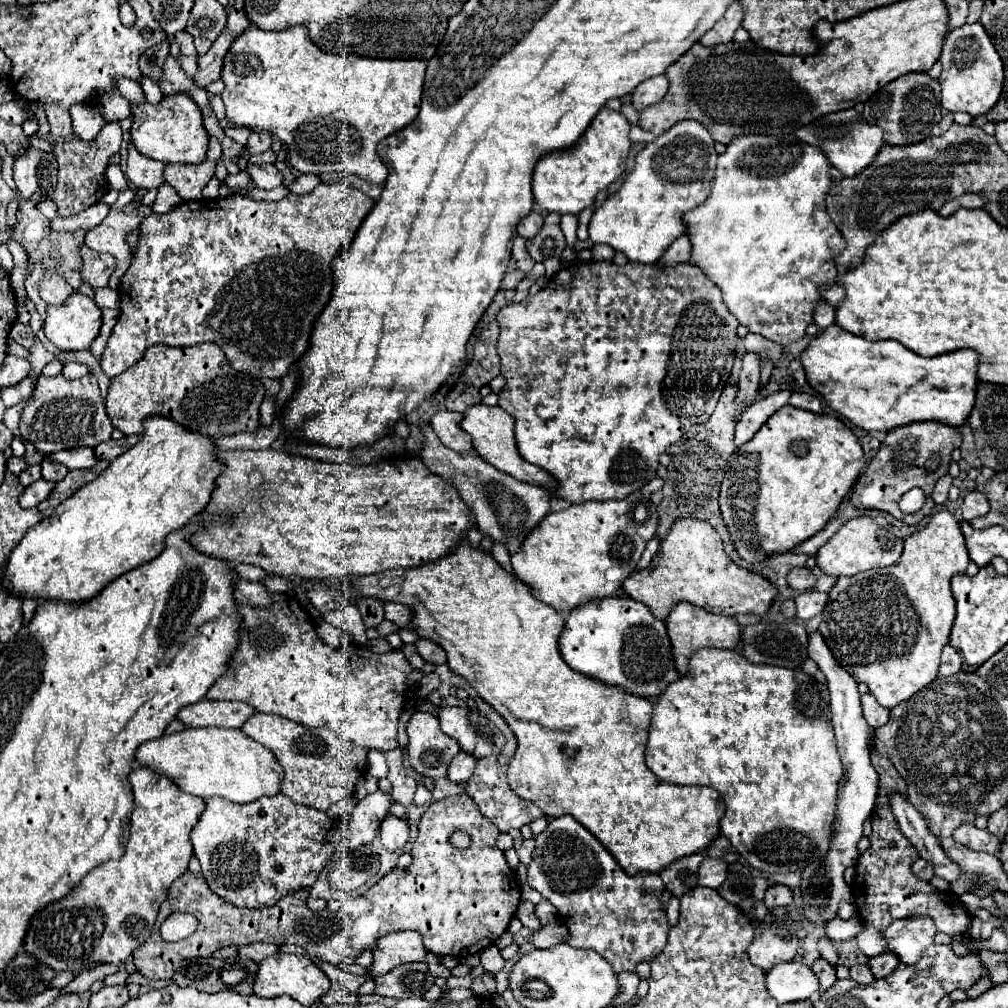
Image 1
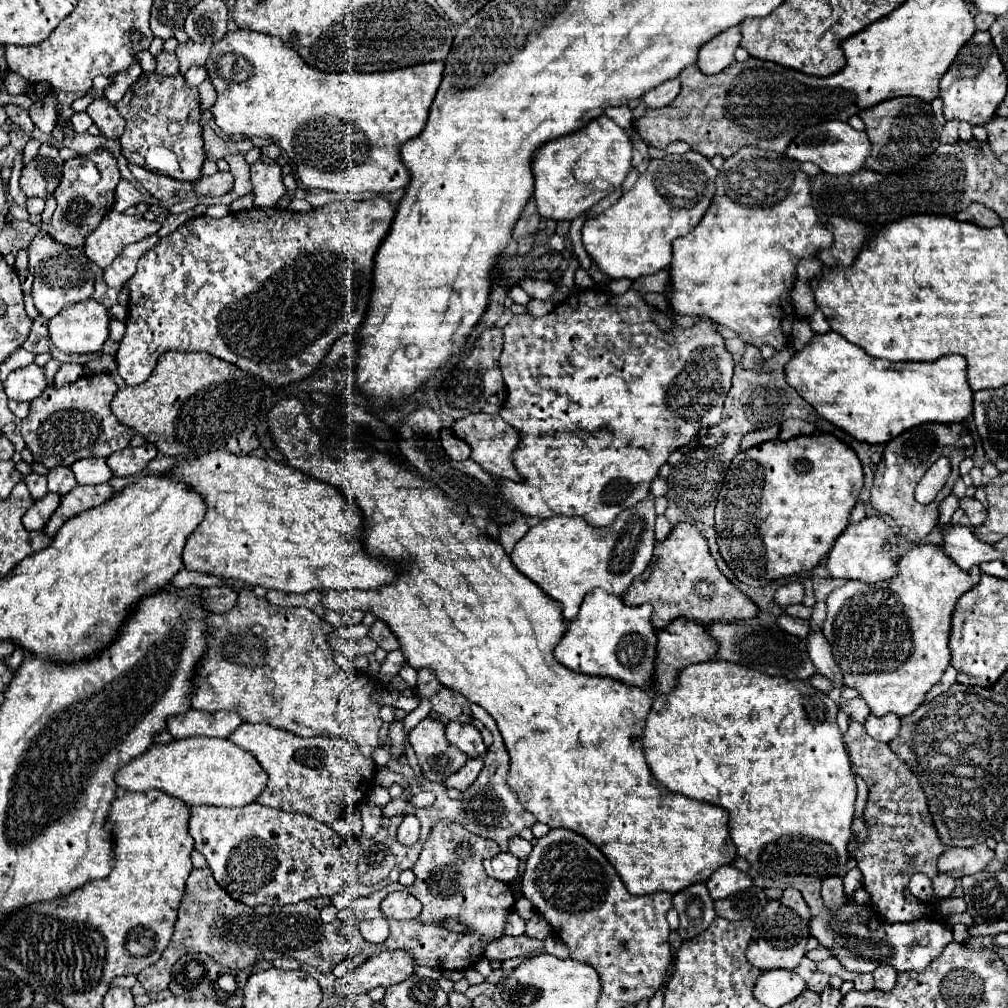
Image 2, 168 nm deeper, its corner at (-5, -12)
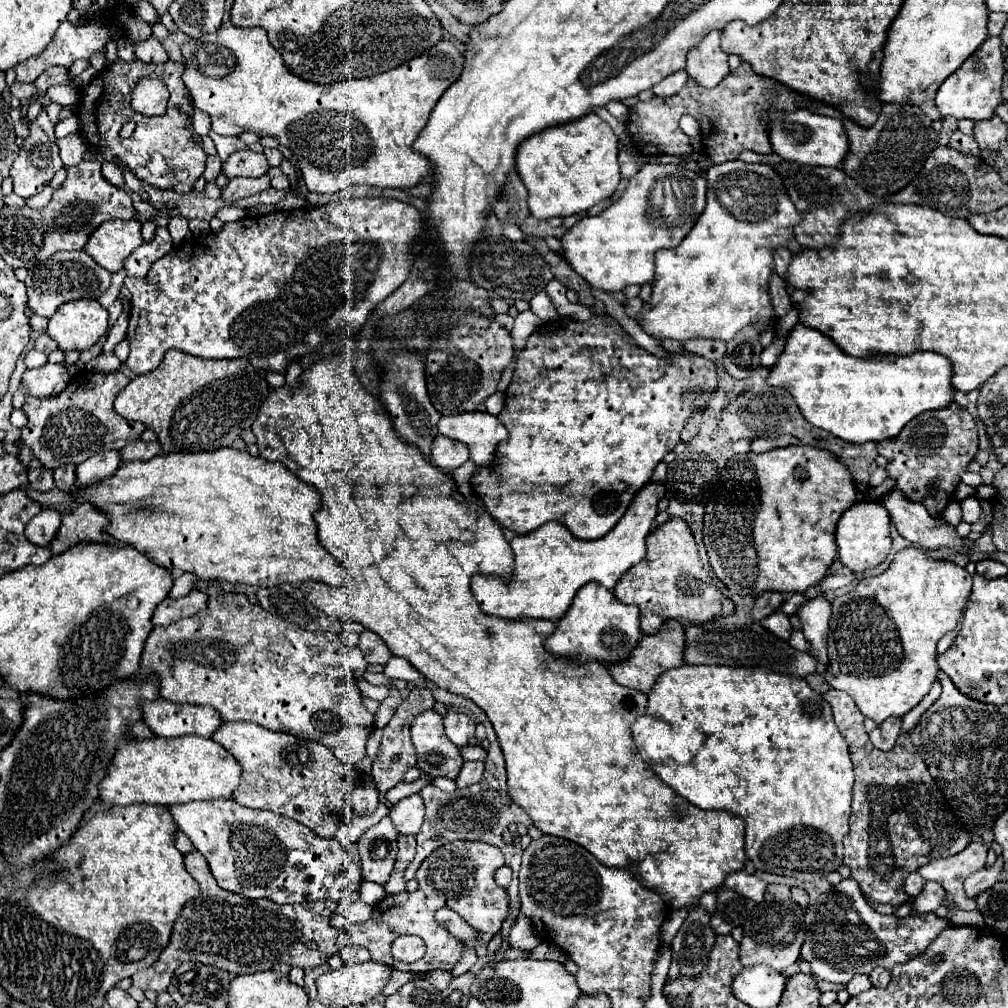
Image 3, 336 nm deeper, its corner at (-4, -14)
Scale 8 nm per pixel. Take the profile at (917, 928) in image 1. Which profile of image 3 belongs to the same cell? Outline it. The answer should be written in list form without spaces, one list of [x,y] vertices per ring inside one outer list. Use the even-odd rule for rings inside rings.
[[[842,880],[840,884],[832,886],[830,892],[822,894],[814,904],[810,904],[806,908],[806,928],[808,928],[808,936],[802,944],[802,952],[800,956],[810,962],[812,966],[812,974],[834,982],[834,984],[846,984],[854,974],[870,974],[874,968],[882,966],[882,968],[892,968],[894,964],[902,964],[918,954],[922,954],[926,950],[926,946],[944,930],[950,926],[948,920],[938,918],[934,912],[928,914],[910,914],[904,918],[898,916],[884,916],[878,914],[872,906],[866,904],[864,896],[858,890],[858,884],[854,880]]]

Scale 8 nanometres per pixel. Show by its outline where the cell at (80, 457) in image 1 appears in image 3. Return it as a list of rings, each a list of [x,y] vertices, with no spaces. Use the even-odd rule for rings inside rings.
[[[110,450],[108,454],[96,454],[88,460],[84,460],[80,466],[76,466],[78,484],[92,484],[96,480],[104,480],[116,472],[120,466],[120,452]]]

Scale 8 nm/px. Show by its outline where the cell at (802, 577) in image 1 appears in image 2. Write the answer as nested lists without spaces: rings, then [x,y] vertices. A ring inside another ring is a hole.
[[[789,582],[785,586],[781,586],[775,594],[775,602],[781,606],[789,606],[789,604],[801,604],[805,598],[805,588],[801,582]]]

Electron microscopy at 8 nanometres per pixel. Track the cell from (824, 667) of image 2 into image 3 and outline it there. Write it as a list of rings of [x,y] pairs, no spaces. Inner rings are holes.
[[[824,596],[808,598],[798,608],[796,614],[802,622],[802,632],[806,640],[812,644],[810,654],[816,656],[822,664],[828,664],[826,636],[828,636],[828,620],[830,620],[830,602]]]

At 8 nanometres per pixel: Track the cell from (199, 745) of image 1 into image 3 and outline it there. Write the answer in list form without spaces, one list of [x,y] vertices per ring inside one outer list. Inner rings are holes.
[[[178,736],[178,738],[146,738],[146,740],[120,740],[118,750],[112,756],[112,762],[106,770],[106,778],[98,784],[98,800],[108,802],[110,806],[128,806],[128,804],[154,804],[154,806],[172,806],[186,804],[192,800],[214,800],[230,798],[240,782],[242,768],[230,752],[226,752],[212,738],[202,736]]]

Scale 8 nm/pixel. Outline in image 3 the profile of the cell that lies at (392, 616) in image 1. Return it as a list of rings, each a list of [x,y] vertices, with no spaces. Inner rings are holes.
[[[364,630],[360,634],[358,648],[362,650],[364,660],[368,664],[380,664],[380,666],[384,666],[390,660],[390,656],[392,656],[390,650],[386,648],[386,644],[380,640],[380,636],[374,634],[374,632],[370,632],[370,630]]]

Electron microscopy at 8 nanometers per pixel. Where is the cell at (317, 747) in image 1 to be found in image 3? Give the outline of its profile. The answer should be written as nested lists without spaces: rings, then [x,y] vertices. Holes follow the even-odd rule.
[[[222,722],[212,740],[226,748],[242,766],[240,786],[232,800],[248,808],[284,814],[320,838],[336,838],[336,830],[346,816],[344,800],[354,788],[356,774],[336,760],[330,748],[286,732],[266,730],[254,722]]]

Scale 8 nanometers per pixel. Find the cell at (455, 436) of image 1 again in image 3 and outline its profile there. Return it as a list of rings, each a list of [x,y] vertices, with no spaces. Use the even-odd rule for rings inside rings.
[[[438,434],[438,436],[434,438],[430,458],[432,458],[432,464],[434,464],[434,466],[452,472],[452,470],[456,470],[458,466],[462,466],[470,456],[468,456],[468,446],[466,446],[466,444]]]

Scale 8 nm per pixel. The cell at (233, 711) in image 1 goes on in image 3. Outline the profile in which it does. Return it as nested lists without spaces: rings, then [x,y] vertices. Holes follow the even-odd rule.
[[[164,698],[152,702],[144,700],[142,722],[146,722],[146,726],[150,726],[156,736],[164,738],[174,738],[184,734],[210,738],[214,730],[222,724],[220,714],[214,708],[176,704]]]

